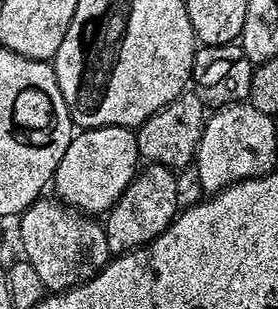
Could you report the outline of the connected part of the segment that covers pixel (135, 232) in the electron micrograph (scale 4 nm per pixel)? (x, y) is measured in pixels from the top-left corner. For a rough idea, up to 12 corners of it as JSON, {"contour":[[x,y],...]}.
{"contour":[[142,166],[103,219],[114,256],[165,232],[174,168]]}

